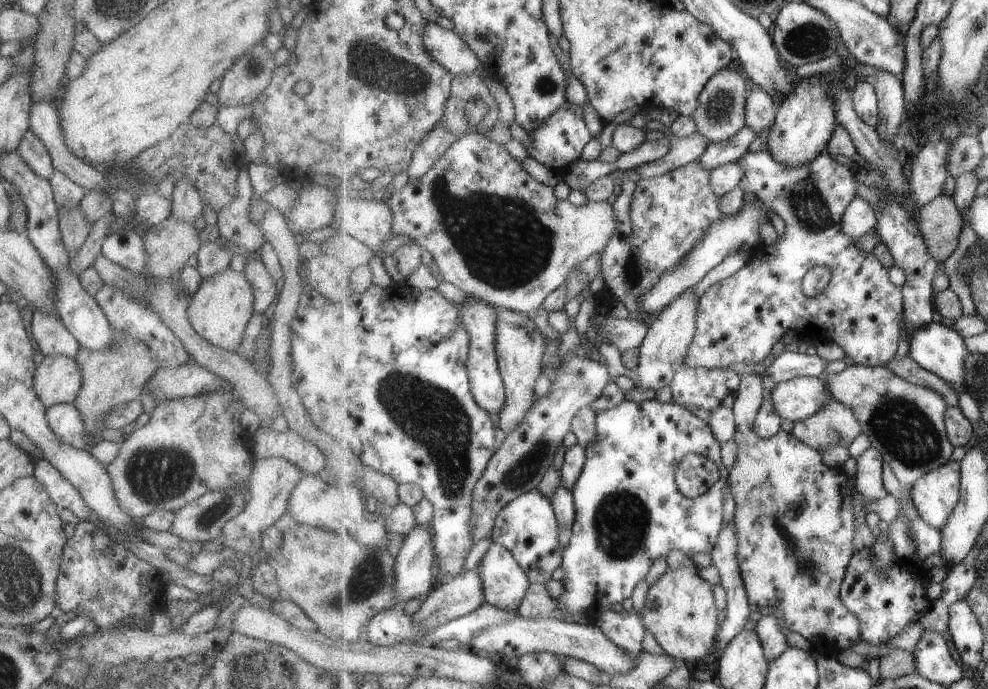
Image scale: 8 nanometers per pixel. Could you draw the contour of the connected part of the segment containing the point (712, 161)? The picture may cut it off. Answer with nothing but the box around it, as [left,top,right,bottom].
[699,125,758,172]

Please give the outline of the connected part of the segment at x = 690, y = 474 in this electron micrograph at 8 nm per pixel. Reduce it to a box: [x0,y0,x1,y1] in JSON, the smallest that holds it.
[676,453,720,497]

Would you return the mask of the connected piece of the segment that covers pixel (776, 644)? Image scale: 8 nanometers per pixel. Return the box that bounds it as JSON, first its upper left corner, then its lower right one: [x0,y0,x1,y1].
[755,612,789,662]

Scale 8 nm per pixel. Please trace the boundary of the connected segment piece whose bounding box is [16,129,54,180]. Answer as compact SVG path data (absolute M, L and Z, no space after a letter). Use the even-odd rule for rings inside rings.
M30 129L26 131L26 134L23 134L16 151L33 173L36 173L40 178L50 179L54 172L51 158L39 138L34 136Z

